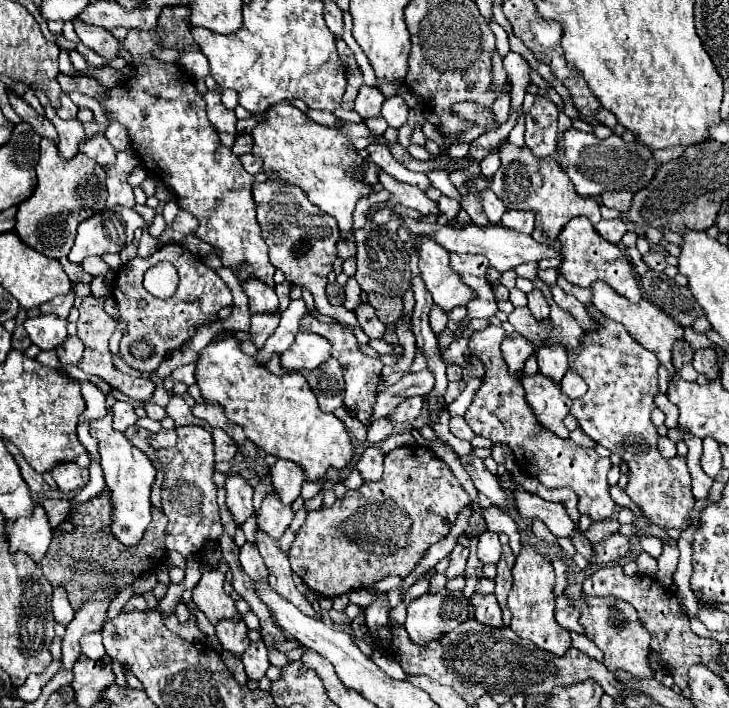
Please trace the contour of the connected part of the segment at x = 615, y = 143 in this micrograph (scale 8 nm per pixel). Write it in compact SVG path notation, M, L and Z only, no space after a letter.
M565 130L557 148L557 156L553 158L563 166L575 186L575 192L581 196L599 196L605 190L637 192L651 182L651 176L657 168L657 162L647 146L627 144L615 134L607 140L599 140L595 134L587 134L581 130Z

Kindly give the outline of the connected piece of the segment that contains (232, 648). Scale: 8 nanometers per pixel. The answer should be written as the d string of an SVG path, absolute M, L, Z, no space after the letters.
M227 618L227 620L219 620L217 626L217 638L221 642L221 646L227 650L227 652L233 652L237 656L241 656L245 652L245 648L251 644L249 640L249 628L245 624L245 620L233 620L233 618Z

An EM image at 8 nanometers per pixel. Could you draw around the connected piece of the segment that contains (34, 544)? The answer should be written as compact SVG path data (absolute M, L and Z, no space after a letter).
M35 504L31 508L31 516L17 518L11 524L11 528L7 528L7 540L9 540L11 552L23 550L37 562L45 556L51 536L53 536L53 528L41 504Z

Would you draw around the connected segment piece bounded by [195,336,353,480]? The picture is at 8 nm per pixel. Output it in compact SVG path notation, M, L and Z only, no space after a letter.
M235 336L209 342L199 352L195 366L201 396L207 402L221 404L225 416L233 424L239 424L255 446L277 458L301 464L305 480L323 478L329 466L335 466L337 470L349 466L353 444L343 422L335 414L321 412L315 394L299 372L285 372L281 376L271 374L265 364L241 350L241 342Z

